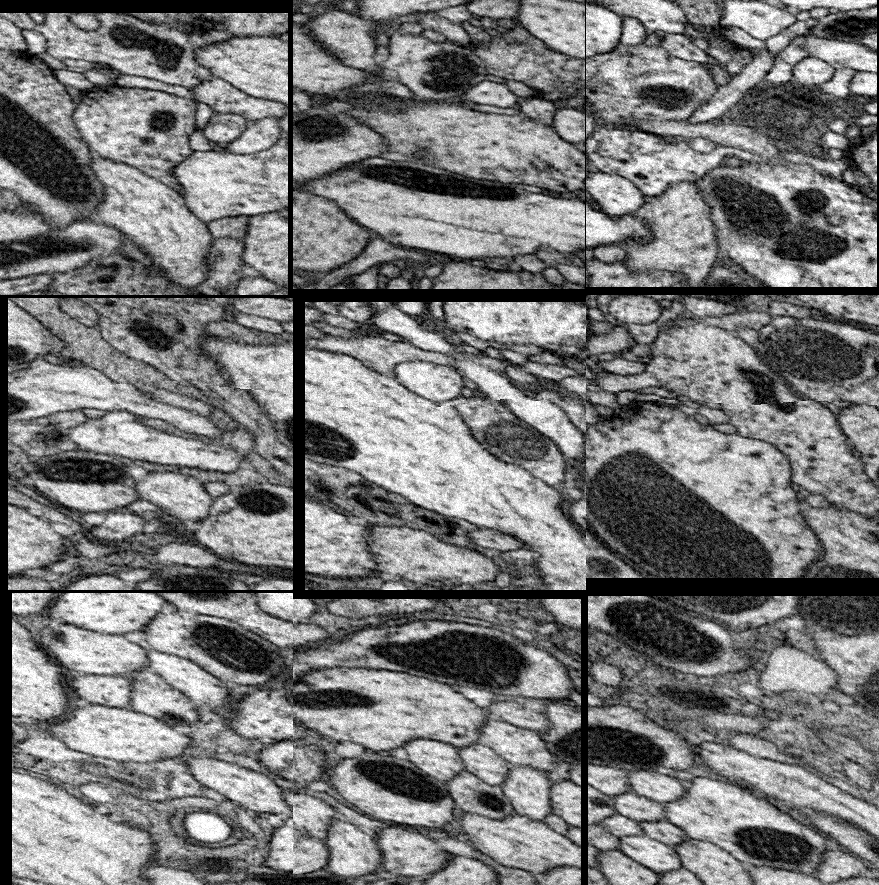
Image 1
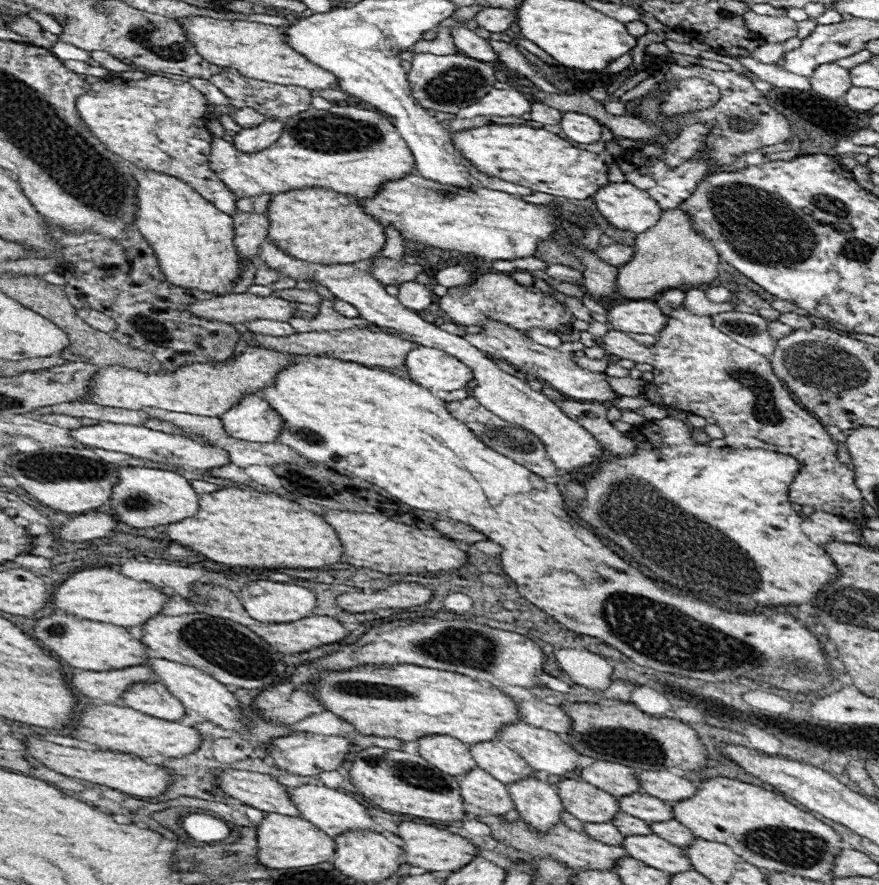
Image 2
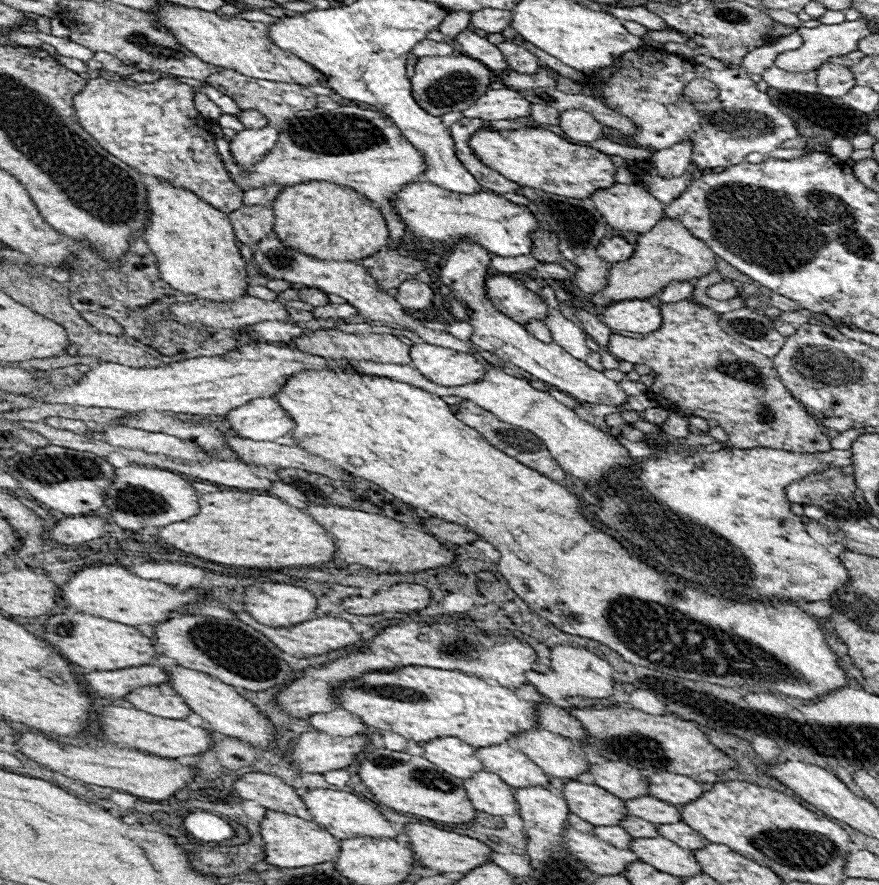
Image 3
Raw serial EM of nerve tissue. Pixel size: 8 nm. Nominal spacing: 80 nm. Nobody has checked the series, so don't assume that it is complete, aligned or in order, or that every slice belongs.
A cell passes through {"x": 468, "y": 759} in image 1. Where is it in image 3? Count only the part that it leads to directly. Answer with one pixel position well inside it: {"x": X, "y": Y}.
{"x": 518, "y": 770}

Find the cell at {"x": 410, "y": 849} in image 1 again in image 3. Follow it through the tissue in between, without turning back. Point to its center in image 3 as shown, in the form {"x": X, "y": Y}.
{"x": 445, "y": 852}

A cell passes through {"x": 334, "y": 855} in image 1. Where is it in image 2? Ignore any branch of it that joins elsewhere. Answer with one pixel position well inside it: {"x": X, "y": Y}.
{"x": 360, "y": 854}

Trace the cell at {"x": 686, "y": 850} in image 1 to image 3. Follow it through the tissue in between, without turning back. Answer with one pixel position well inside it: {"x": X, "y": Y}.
{"x": 742, "y": 877}

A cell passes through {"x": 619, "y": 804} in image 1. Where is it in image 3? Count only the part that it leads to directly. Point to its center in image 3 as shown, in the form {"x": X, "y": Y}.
{"x": 659, "y": 812}

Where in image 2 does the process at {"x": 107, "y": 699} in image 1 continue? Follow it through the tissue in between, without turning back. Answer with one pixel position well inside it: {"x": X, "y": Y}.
{"x": 106, "y": 686}

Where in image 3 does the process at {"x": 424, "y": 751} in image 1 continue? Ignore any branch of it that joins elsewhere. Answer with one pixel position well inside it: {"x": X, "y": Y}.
{"x": 459, "y": 758}

